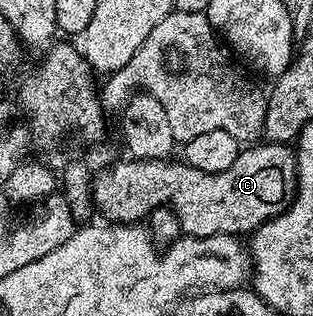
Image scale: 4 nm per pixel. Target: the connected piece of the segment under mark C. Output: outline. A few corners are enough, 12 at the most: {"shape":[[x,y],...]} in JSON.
{"shape":[[242,148],[225,173],[133,159],[94,176],[94,210],[183,235],[250,236],[295,197],[294,150]]}

